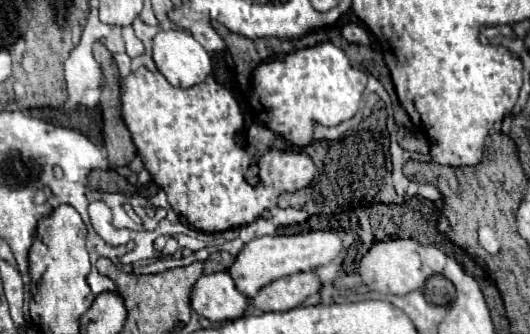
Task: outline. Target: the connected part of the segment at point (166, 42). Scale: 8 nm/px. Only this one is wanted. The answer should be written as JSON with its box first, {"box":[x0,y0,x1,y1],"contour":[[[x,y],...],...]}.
{"box":[154,29,212,87],"contour":[[[182,29],[160,31],[154,37],[154,63],[158,71],[176,87],[192,87],[212,73],[206,49]]]}

